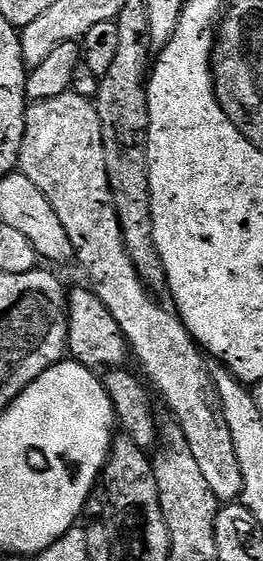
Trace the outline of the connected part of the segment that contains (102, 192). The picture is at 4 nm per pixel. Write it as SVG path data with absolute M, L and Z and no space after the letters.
M73 92L33 103L26 112L26 131L18 166L20 173L28 176L28 180L32 180L32 184L36 184L36 188L40 188L44 196L48 196L52 208L56 208L56 216L60 216L60 224L64 224L68 231L68 240L72 240L77 265L82 265L83 272L90 277L89 285L94 294L100 296L100 300L112 312L116 324L120 324L120 332L124 332L133 357L135 354L142 365L141 373L148 379L156 394L158 389L159 396L174 413L171 414L173 421L184 432L188 448L192 448L192 456L196 456L196 464L200 464L200 472L204 472L204 480L208 480L208 488L212 488L219 503L237 503L242 497L244 476L240 472L240 460L236 460L236 444L232 444L232 432L228 432L214 381L210 379L211 367L206 366L207 359L203 351L188 332L188 328L184 328L177 313L170 308L165 310L158 303L161 301L146 289L124 248L124 236L120 232L120 220L116 216L116 204L112 200L108 184L108 168L104 164L104 136L100 132L97 105L91 99Z

